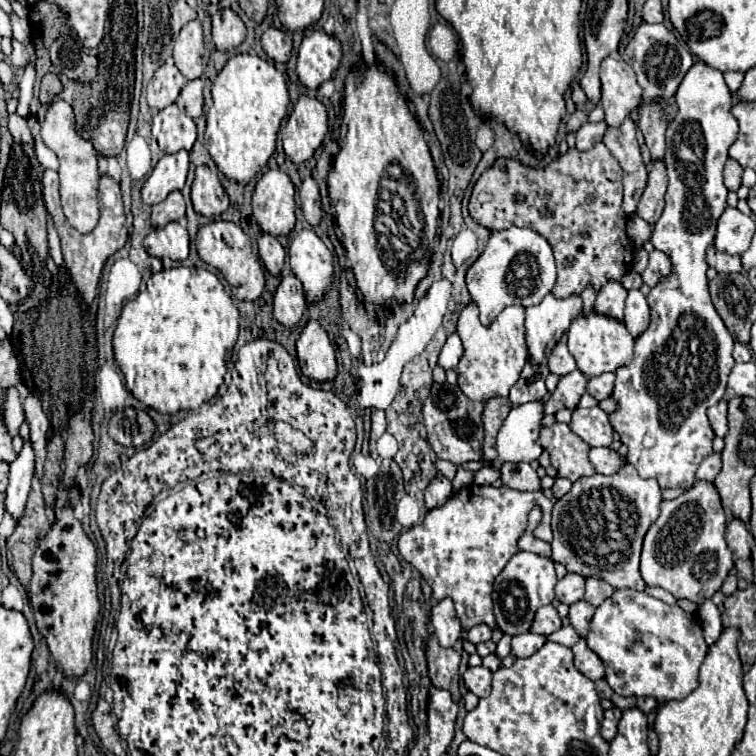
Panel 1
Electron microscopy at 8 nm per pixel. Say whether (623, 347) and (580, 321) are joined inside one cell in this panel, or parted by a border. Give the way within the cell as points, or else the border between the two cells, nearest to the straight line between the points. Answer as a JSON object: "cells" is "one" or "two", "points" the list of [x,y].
{"cells":"one","points":[[619,335],[589,328]]}

